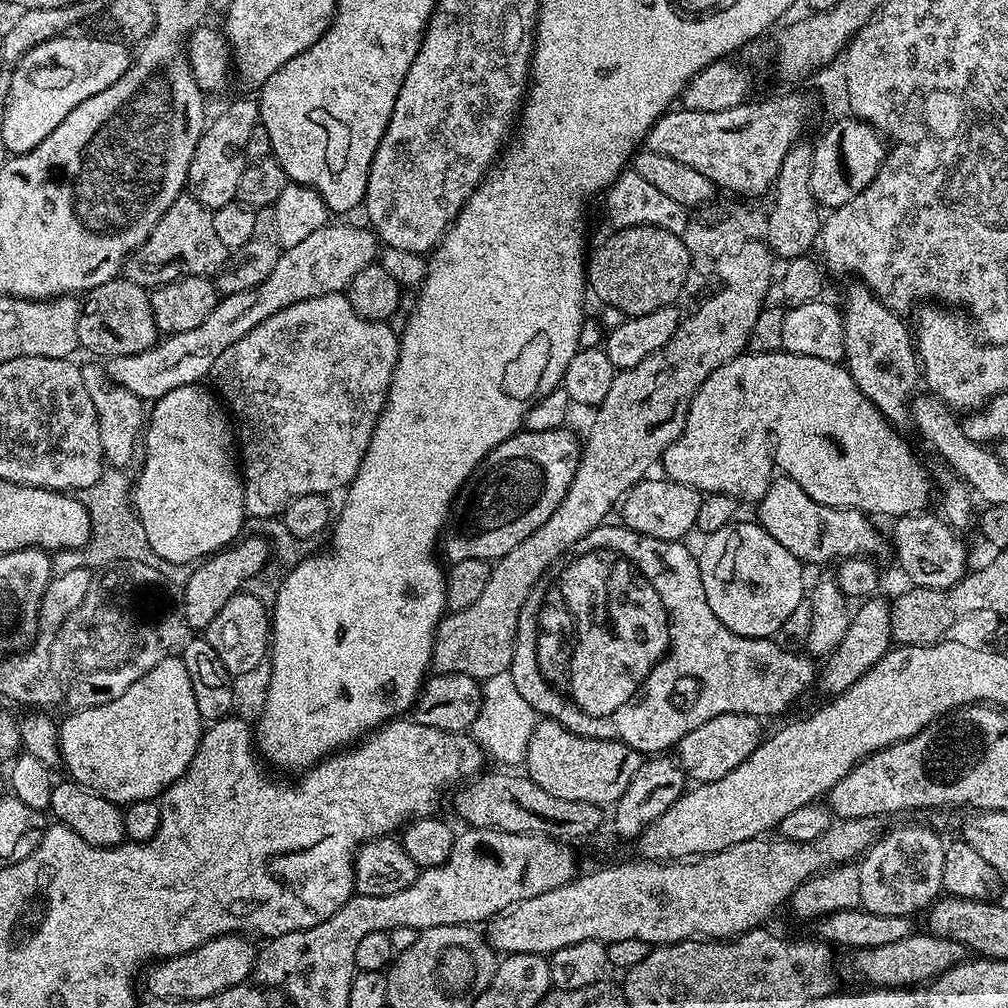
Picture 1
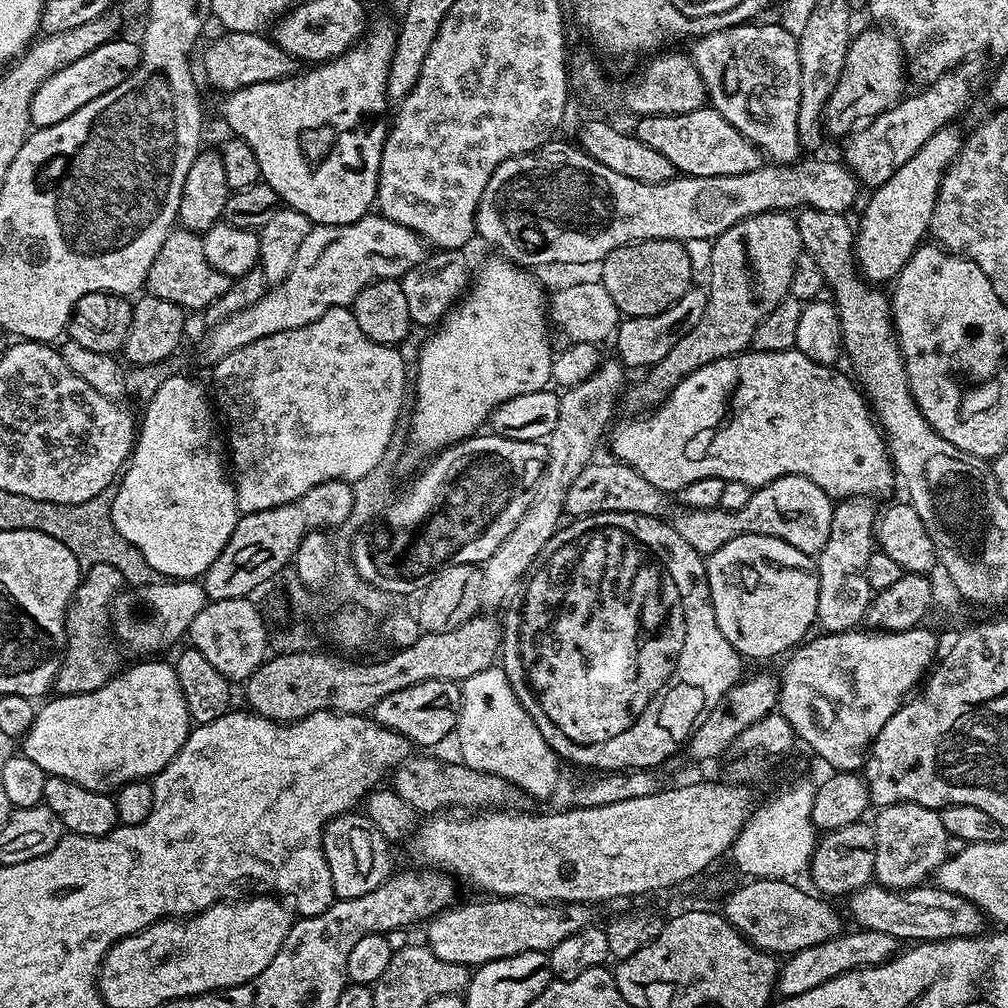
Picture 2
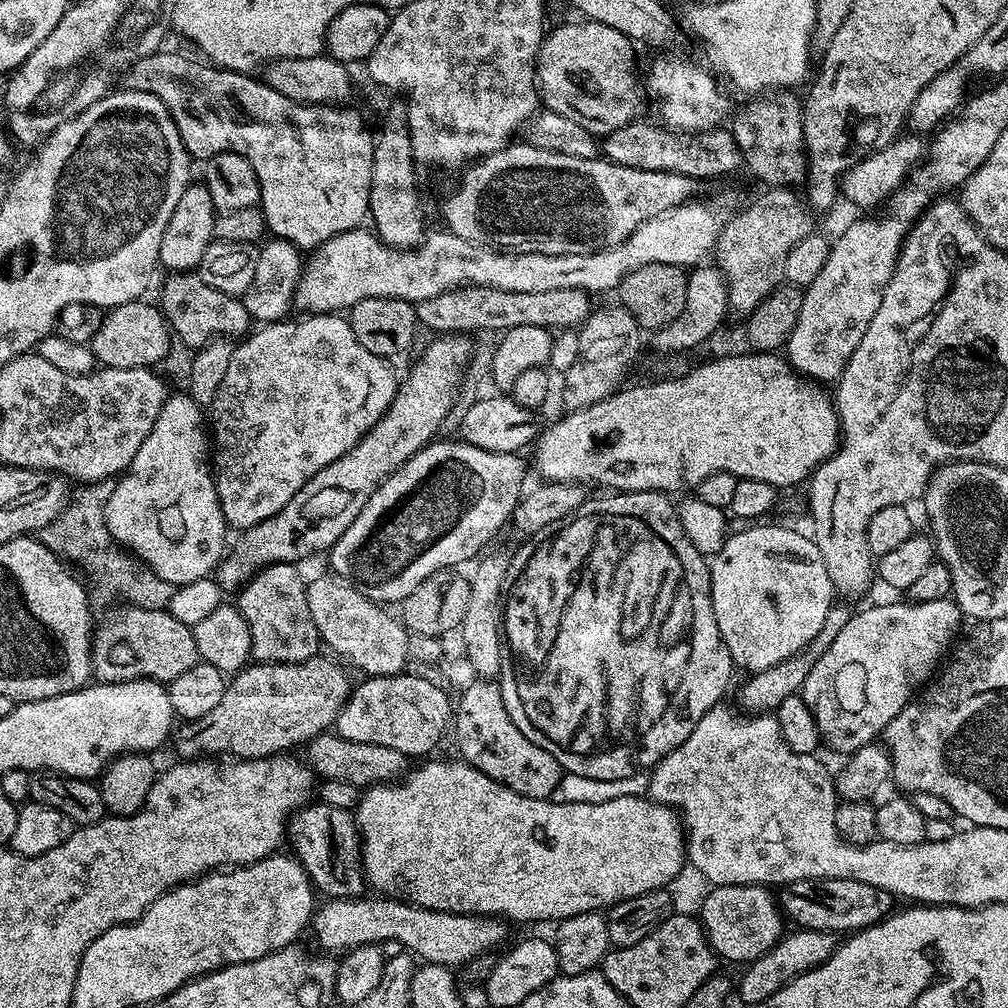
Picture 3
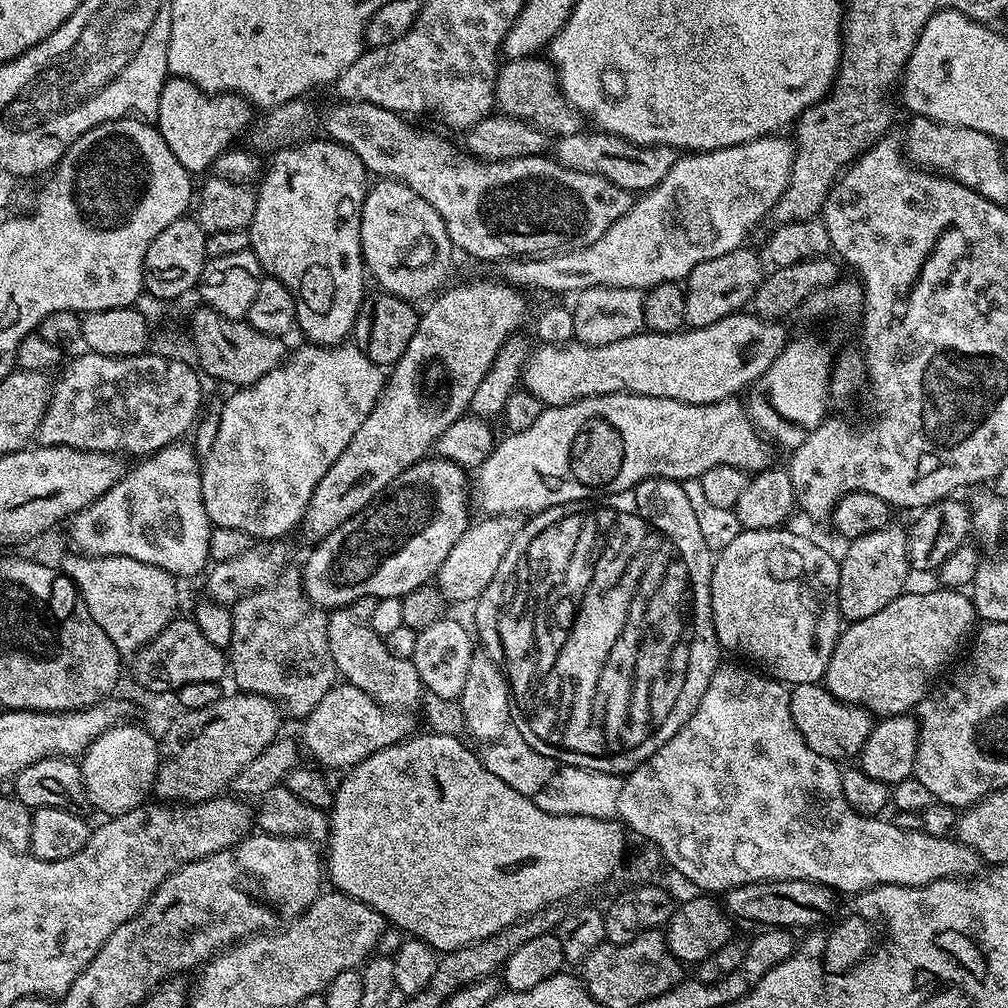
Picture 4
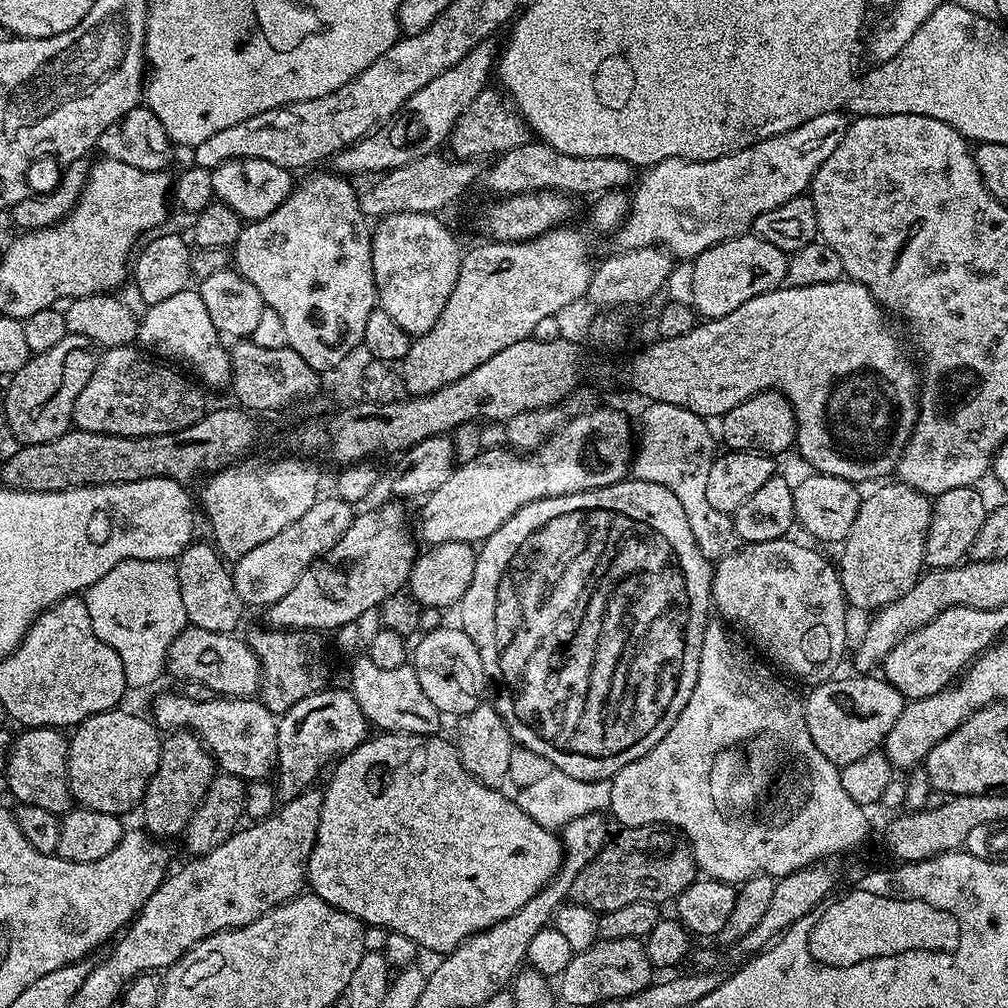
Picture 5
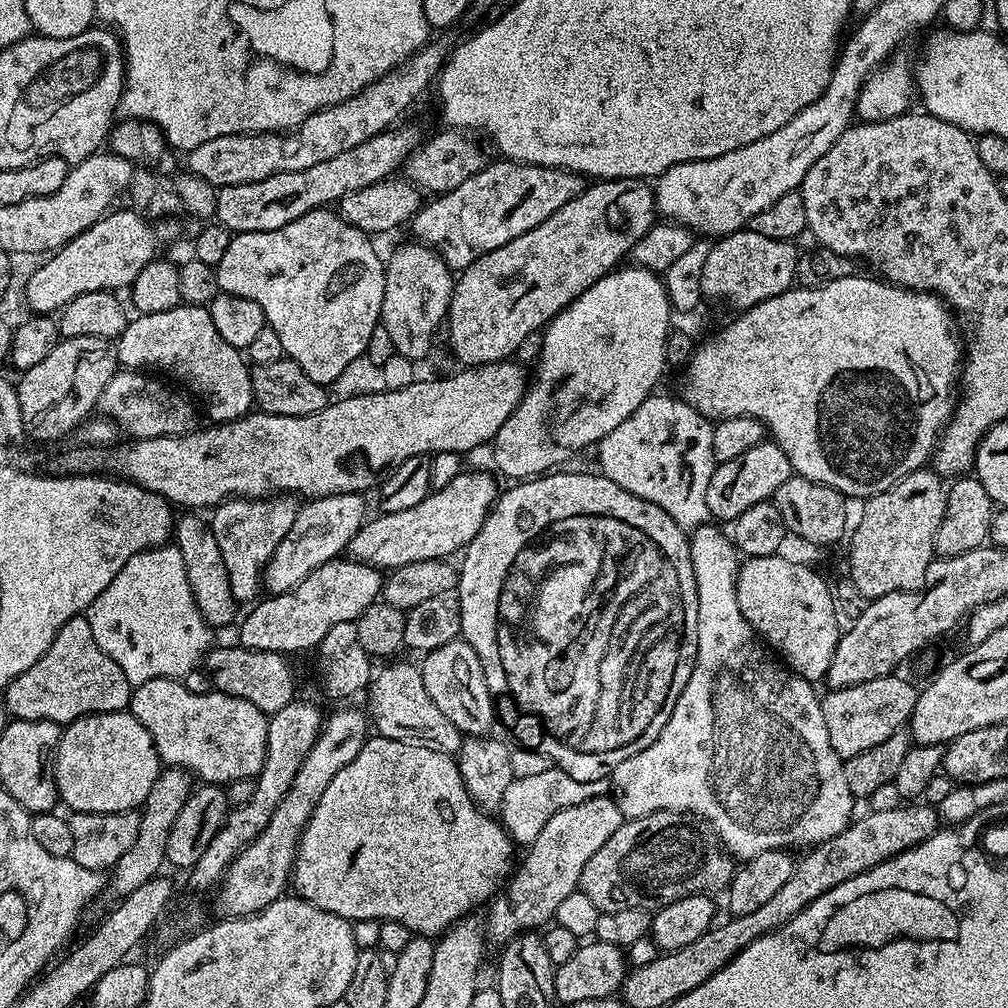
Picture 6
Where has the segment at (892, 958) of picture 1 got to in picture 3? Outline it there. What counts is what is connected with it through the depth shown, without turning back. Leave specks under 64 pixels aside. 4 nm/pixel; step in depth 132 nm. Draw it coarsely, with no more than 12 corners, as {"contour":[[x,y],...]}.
{"contour":[[837,933],[781,936],[738,976],[755,1006],[834,954]]}

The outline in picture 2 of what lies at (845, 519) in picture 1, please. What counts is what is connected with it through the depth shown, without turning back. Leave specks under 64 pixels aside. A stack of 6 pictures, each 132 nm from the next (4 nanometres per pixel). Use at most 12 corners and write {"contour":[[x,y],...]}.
{"contour":[[810,478],[755,489],[742,510],[677,507],[670,523],[705,558],[773,536],[815,557],[833,497]]}

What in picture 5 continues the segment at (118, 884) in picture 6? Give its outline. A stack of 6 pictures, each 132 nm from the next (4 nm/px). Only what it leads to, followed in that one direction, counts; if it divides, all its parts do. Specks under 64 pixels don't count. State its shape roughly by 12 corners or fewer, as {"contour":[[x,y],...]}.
{"contour":[[195,732],[163,741],[143,831],[179,837],[218,772]]}

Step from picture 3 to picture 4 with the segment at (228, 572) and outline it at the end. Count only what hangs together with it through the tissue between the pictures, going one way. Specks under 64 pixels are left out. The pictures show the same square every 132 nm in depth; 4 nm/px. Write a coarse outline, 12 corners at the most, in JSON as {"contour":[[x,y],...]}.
{"contour":[[445,287],[302,521],[319,542],[433,451],[521,331],[521,289]]}

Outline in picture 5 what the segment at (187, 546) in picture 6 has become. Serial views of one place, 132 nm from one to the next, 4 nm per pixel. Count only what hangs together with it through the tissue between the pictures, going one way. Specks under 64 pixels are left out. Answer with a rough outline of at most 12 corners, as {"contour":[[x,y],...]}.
{"contour":[[215,555],[176,564],[189,625],[235,633],[246,605]]}

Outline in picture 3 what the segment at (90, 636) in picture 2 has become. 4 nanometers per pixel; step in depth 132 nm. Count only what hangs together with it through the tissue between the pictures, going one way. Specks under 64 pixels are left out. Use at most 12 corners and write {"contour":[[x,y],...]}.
{"contour":[[163,608],[114,609],[92,633],[99,683],[167,682],[198,663]]}

